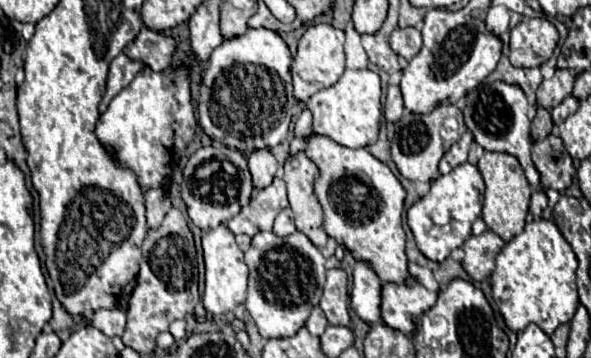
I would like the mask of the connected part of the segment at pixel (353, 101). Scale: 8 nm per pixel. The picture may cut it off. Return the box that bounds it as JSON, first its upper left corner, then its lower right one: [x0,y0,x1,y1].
[306,69,380,147]

